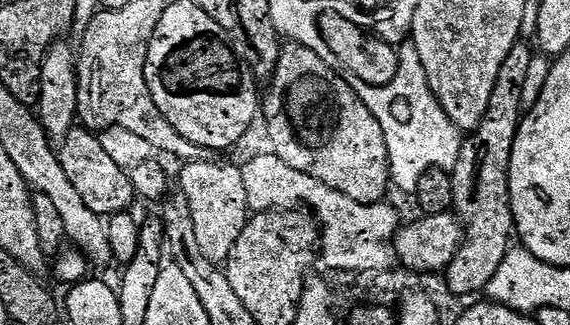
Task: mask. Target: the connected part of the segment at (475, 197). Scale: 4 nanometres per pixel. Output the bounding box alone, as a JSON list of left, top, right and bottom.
[446,42,534,295]

